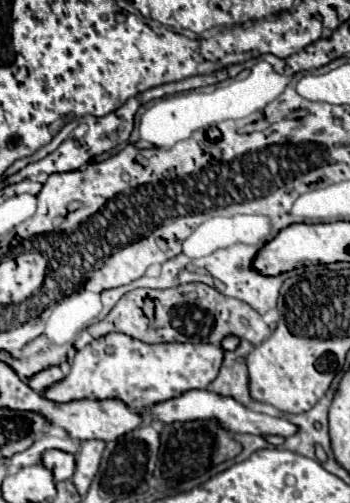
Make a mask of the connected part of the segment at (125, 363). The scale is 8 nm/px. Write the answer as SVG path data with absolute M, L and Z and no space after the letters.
M107 333L93 339L87 347L79 349L71 361L71 371L59 381L41 391L41 395L55 403L75 399L121 399L133 411L183 395L191 389L207 389L219 373L223 361L221 345L193 345L193 343L157 343L147 345L123 333Z

